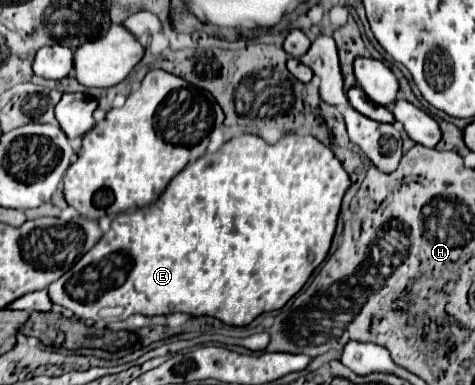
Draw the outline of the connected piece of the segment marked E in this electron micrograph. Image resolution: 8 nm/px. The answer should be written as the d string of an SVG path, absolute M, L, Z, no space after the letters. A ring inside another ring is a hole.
M291 133L291 135L285 135L277 145L267 145L257 135L235 137L235 139L227 141L219 151L205 153L197 161L189 163L179 175L173 177L173 181L167 185L167 189L161 193L161 197L155 203L141 207L141 209L119 213L113 219L111 229L99 239L99 243L89 253L85 253L65 275L61 275L61 279L53 281L47 287L49 299L53 305L69 309L77 319L93 321L93 323L125 321L127 317L131 317L135 313L149 315L149 317L151 315L169 315L169 313L187 313L191 317L215 317L227 325L245 327L261 313L281 309L307 283L307 279L311 277L315 267L327 257L331 239L335 233L335 225L337 225L337 215L341 209L341 199L343 199L349 183L351 183L349 175L345 173L345 169L341 167L339 159L333 155L333 151L329 147L325 147L323 143L319 143L311 135ZM113 307L117 307L115 317L105 317L101 313L101 311L109 311Z

